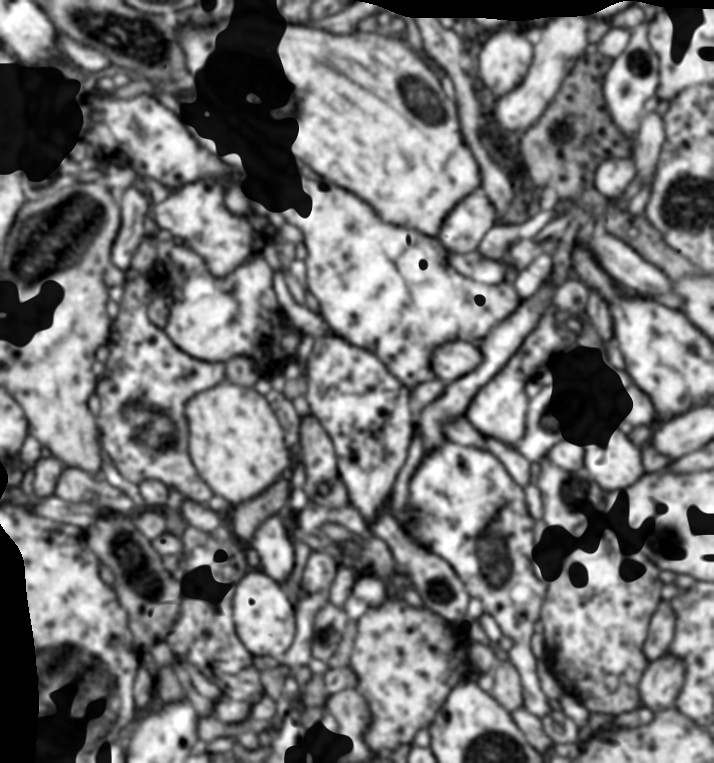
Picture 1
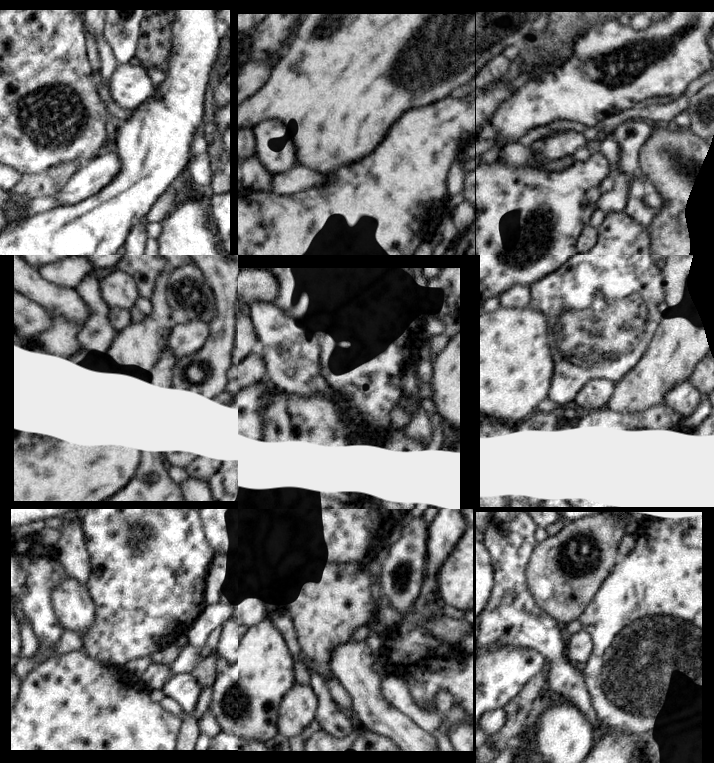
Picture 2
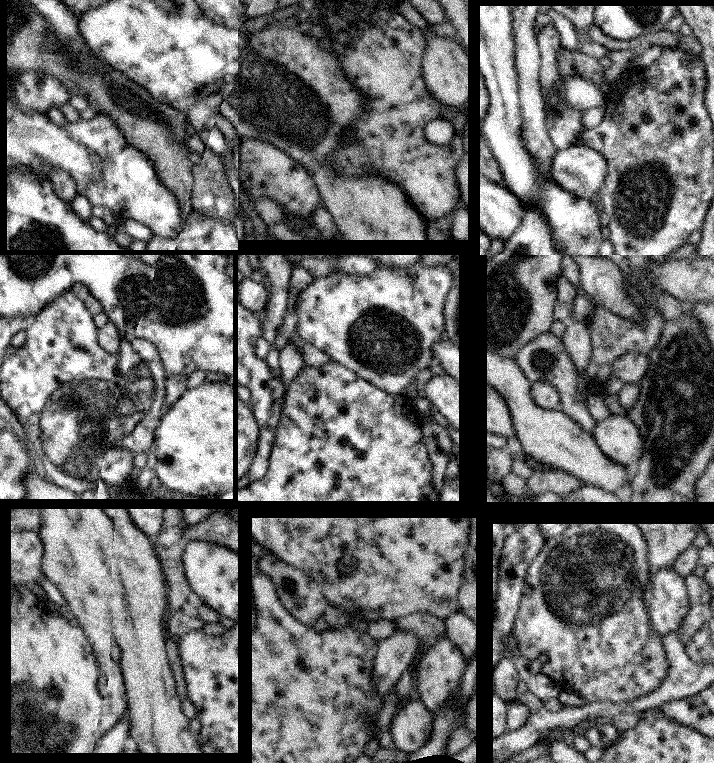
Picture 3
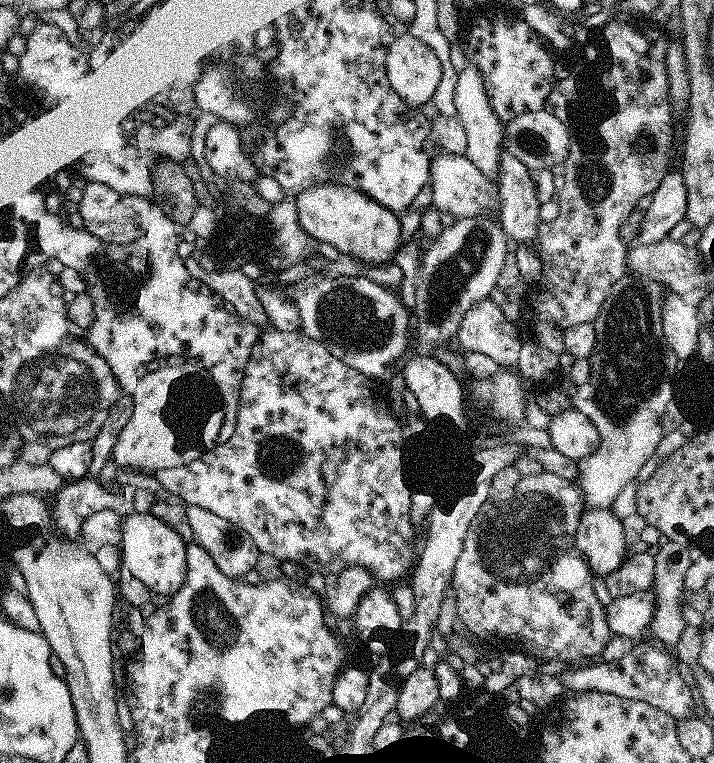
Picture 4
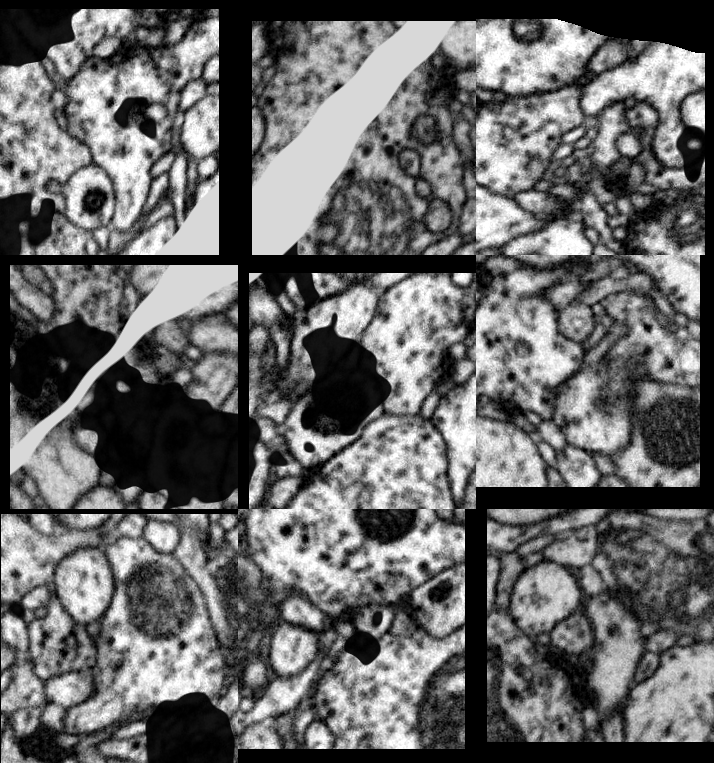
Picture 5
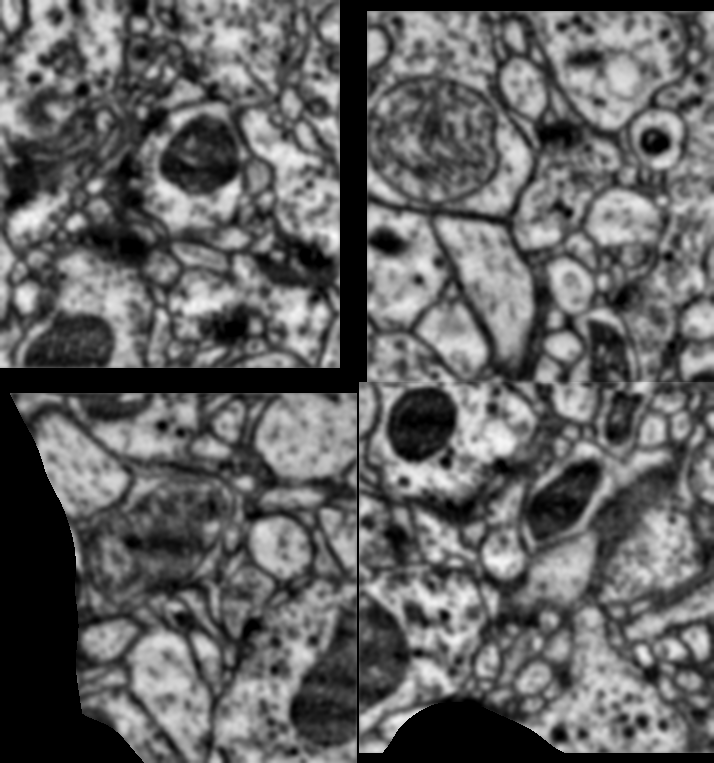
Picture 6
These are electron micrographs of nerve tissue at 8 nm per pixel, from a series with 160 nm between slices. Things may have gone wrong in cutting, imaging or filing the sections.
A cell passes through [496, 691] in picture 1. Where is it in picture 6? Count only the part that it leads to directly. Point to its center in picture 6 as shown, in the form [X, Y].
[532, 680]

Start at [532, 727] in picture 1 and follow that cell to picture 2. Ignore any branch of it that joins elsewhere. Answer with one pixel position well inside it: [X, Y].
[182, 689]

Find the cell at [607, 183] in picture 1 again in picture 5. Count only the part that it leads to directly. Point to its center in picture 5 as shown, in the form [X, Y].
[90, 198]

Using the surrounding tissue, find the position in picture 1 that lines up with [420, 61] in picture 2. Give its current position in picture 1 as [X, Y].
[335, 143]

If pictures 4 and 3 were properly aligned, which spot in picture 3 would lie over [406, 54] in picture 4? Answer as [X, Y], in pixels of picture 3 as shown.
[447, 70]

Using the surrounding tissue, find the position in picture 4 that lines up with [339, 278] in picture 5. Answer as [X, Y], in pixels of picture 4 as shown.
[362, 193]

